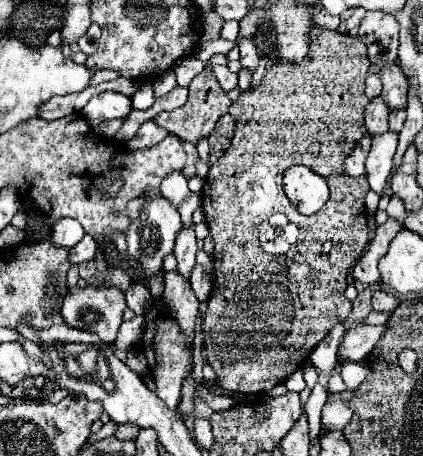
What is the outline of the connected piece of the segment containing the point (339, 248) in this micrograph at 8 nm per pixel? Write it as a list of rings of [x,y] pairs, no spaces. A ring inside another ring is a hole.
[[[314,25],[310,29],[310,51],[308,55],[300,61],[300,63],[288,63],[288,61],[274,61],[272,67],[266,69],[262,81],[258,85],[250,85],[246,91],[240,93],[238,101],[234,101],[228,109],[228,113],[236,119],[234,121],[234,139],[232,145],[228,147],[226,155],[222,155],[208,171],[208,177],[204,181],[202,187],[202,209],[206,215],[206,223],[210,227],[210,235],[214,239],[214,289],[210,293],[208,299],[208,309],[204,313],[204,347],[206,347],[206,357],[208,363],[212,365],[212,369],[216,371],[216,383],[230,391],[230,393],[240,393],[240,395],[250,395],[250,393],[266,393],[272,387],[284,383],[296,369],[304,367],[304,363],[308,361],[310,353],[314,351],[314,347],[326,337],[326,333],[332,329],[332,325],[336,325],[338,321],[344,321],[350,311],[352,311],[352,301],[346,299],[344,291],[348,287],[348,277],[350,271],[354,267],[354,263],[358,263],[358,259],[362,259],[366,247],[368,247],[368,225],[366,225],[366,207],[364,207],[364,195],[370,191],[366,177],[348,177],[346,173],[342,173],[342,165],[344,159],[352,153],[352,149],[356,147],[358,139],[368,135],[368,129],[364,127],[364,107],[368,103],[368,97],[364,93],[364,79],[368,75],[370,69],[370,59],[366,55],[366,47],[362,43],[360,37],[352,37],[348,33],[340,33],[334,29],[324,29]],[[292,165],[306,165],[310,167],[316,175],[322,175],[330,187],[330,199],[326,201],[326,205],[310,217],[300,215],[288,201],[288,197],[284,195],[282,189],[282,175],[288,167]]]

